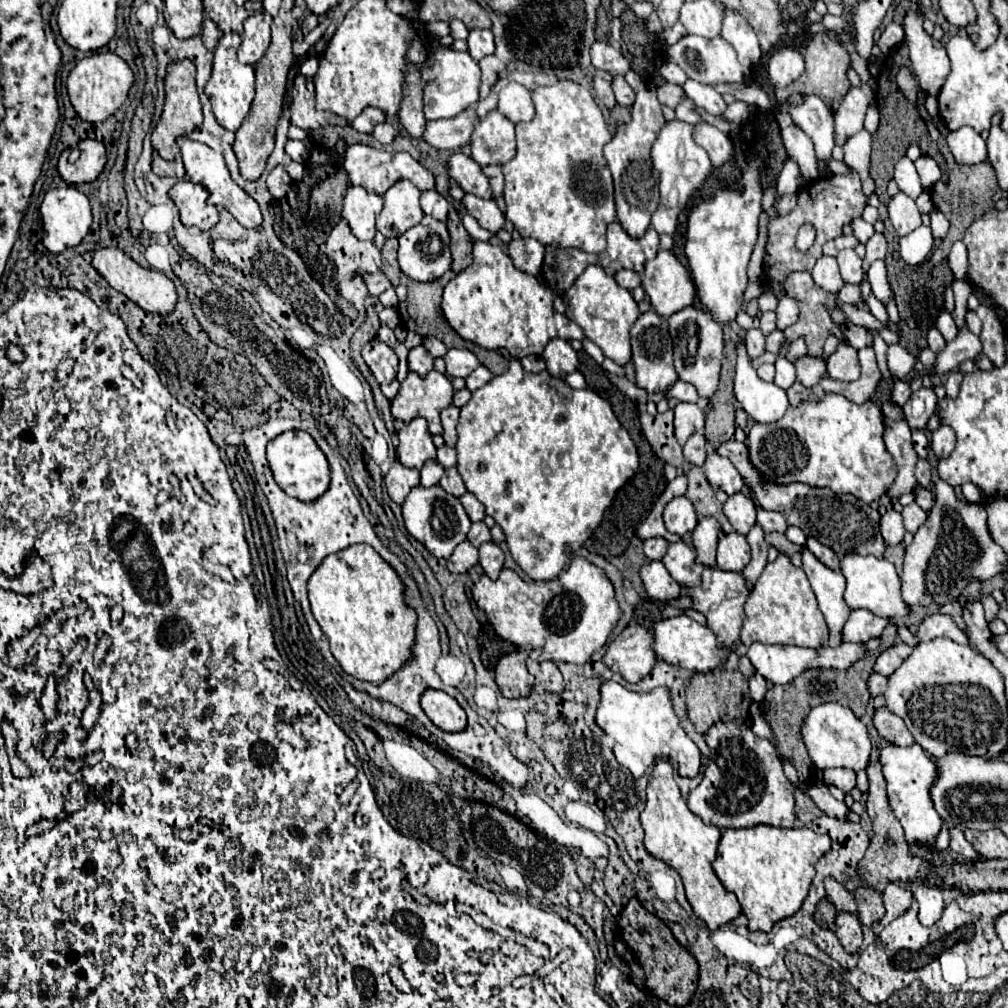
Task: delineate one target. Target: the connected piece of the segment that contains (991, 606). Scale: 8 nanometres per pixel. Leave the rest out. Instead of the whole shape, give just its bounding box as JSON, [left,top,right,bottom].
[980,594,998,622]

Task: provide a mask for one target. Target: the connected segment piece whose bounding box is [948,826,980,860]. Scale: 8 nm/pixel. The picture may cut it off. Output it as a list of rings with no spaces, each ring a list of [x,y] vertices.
[[[958,826],[948,828],[948,834],[950,834],[950,848],[954,852],[962,854],[964,860],[980,860],[978,852],[972,848],[970,842],[966,842],[966,838],[964,838],[964,834],[962,834],[962,830]]]

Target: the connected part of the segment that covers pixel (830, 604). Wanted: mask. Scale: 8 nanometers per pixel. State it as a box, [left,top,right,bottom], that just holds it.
[800,546,850,648]

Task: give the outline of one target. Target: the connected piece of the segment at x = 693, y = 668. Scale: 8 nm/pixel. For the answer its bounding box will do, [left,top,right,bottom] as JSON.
[650,614,730,672]

